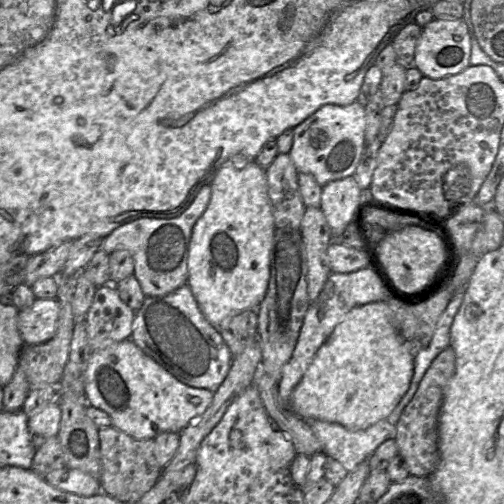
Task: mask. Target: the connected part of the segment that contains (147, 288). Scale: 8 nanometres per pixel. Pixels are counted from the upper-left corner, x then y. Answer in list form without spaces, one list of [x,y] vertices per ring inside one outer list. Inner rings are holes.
[[[203,185],[191,204],[173,218],[142,217],[123,224],[106,236],[100,250],[112,253],[127,250],[134,259],[134,276],[145,296],[164,296],[187,283],[188,252],[193,227],[206,210],[211,197],[211,186]]]

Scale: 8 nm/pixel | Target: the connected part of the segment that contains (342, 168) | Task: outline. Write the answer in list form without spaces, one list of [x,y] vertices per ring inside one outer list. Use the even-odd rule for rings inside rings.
[[[355,101],[347,106],[326,104],[293,128],[293,146],[288,153],[299,173],[312,175],[322,187],[327,183],[353,176],[365,148],[365,106]]]

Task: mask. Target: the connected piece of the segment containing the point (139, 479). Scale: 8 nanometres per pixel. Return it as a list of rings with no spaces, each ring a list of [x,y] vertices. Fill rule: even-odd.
[[[114,426],[98,429],[101,459],[101,491],[124,503],[137,503],[162,473],[154,455],[153,439],[136,439]]]

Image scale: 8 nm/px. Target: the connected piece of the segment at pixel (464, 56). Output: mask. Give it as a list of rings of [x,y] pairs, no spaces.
[[[435,17],[421,31],[417,41],[413,65],[431,79],[455,75],[470,66],[471,37],[467,24],[462,18]]]

